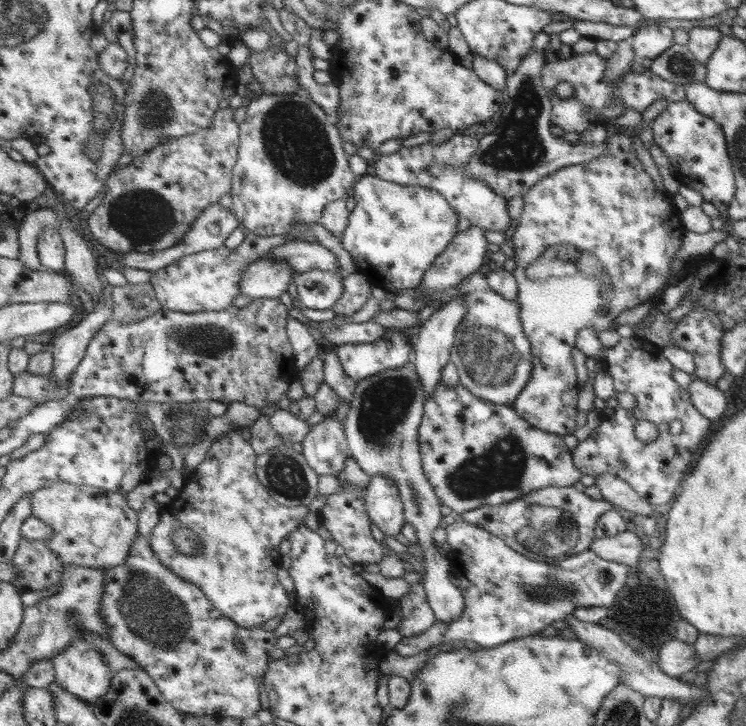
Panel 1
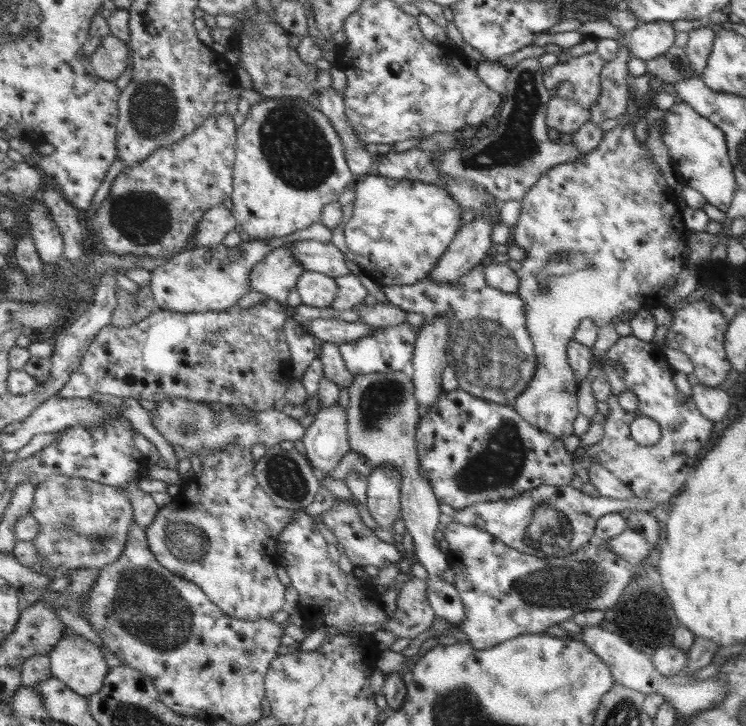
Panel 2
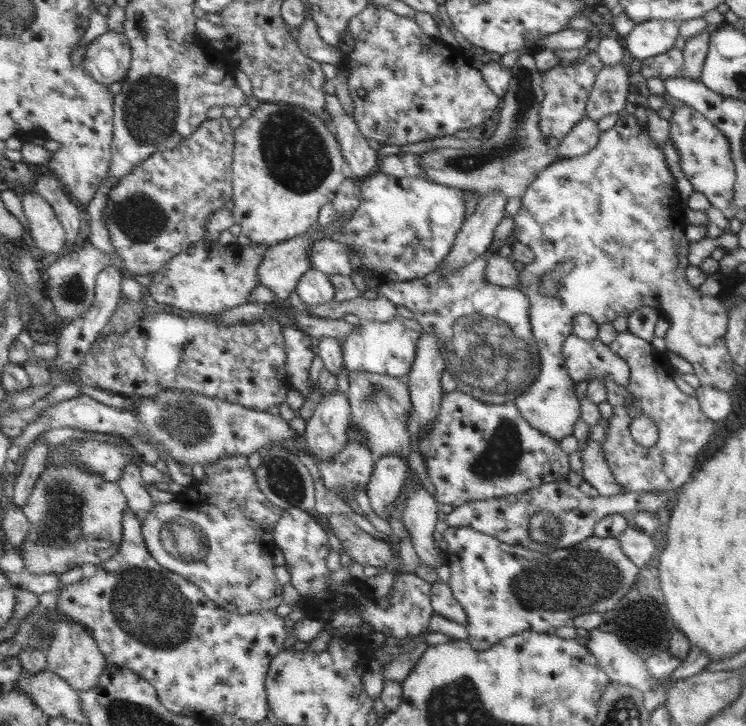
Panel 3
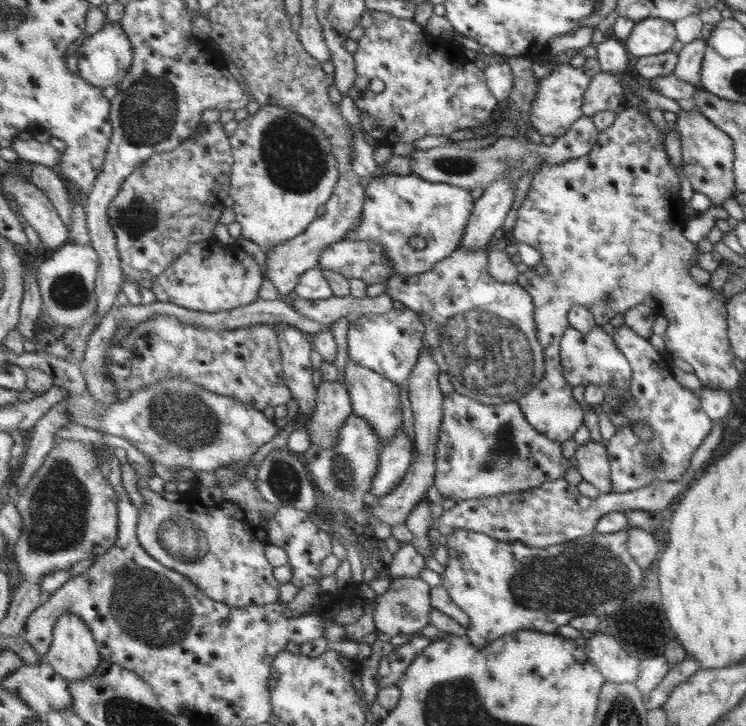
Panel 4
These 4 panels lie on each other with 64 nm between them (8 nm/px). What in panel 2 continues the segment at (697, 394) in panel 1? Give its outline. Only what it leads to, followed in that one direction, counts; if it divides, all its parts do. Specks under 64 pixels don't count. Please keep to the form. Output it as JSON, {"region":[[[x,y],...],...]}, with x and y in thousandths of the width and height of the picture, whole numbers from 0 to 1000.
{"region":[[[932,529],[926,534],[926,551],[932,554],[937,570],[956,581],[964,581],[977,562],[977,545],[972,543],[972,537],[945,534],[940,529]]]}

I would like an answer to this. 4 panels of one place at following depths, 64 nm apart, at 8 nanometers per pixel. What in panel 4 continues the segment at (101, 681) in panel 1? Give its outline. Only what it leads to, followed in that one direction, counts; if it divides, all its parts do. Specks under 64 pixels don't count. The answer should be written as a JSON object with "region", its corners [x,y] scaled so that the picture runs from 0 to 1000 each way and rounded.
{"region":[[[90,840],[87,846],[82,846],[82,851],[74,860],[74,882],[68,890],[68,898],[63,901],[63,912],[68,915],[68,920],[87,937],[101,937],[101,934],[117,934],[122,926],[127,926],[135,912],[135,895],[130,890],[130,879],[125,876],[125,868],[119,865],[119,860],[109,851],[109,846],[103,846],[101,840]]]}

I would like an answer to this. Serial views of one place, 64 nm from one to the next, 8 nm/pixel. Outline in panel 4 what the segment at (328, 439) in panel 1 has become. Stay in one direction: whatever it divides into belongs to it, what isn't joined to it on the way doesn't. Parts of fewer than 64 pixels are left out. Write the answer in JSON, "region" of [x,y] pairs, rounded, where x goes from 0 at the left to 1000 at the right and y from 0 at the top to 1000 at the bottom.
{"region":[[[430,523],[428,529],[428,556],[425,573],[414,587],[417,612],[446,614],[452,609],[452,595],[473,570],[473,545],[465,532],[454,523]]]}

